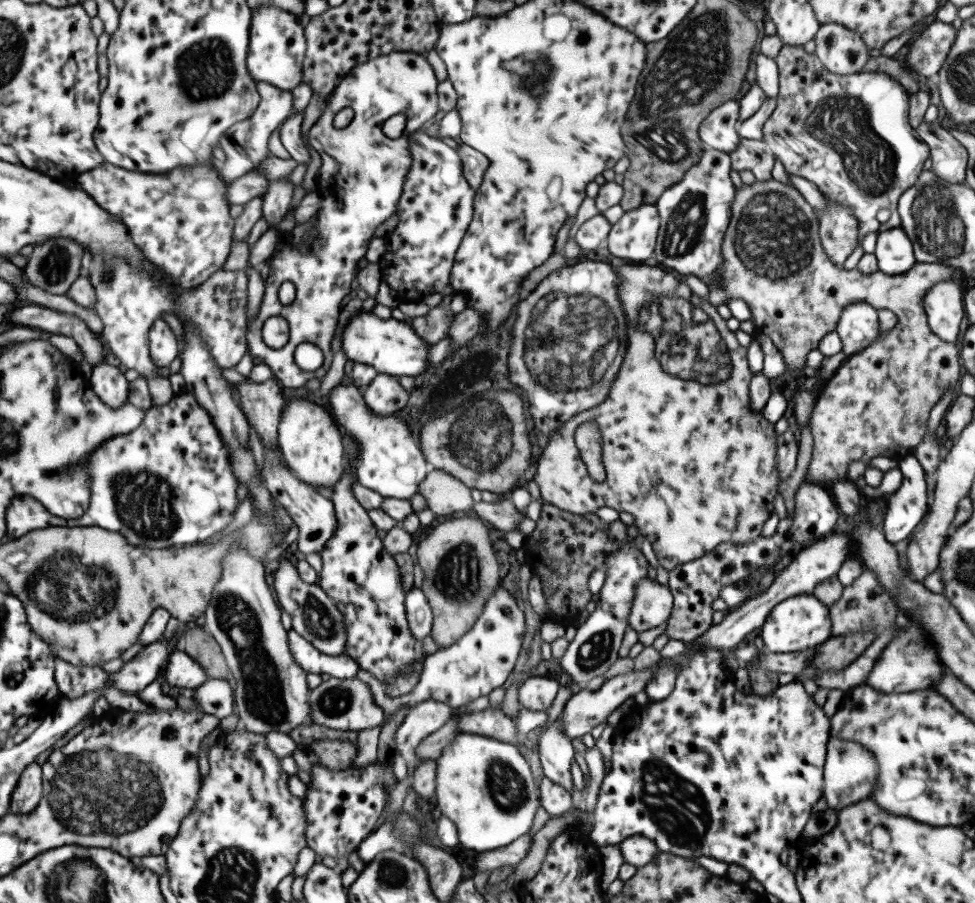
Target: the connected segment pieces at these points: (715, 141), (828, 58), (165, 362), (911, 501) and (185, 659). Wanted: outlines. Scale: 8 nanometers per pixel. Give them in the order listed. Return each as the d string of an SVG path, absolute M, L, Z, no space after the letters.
M729 100L717 106L700 124L698 134L705 147L730 154L739 145L739 102Z
M838 23L821 24L813 41L815 55L830 72L836 74L864 72L862 67L872 57L861 36Z
M158 319L149 330L149 353L156 366L170 366L178 357L178 340L166 321Z
M910 454L899 461L898 467L903 474L903 481L901 487L888 495L887 512L885 512L881 529L884 531L888 542L899 547L903 542L906 542L908 537L912 536L918 529L917 526L925 520L929 512L929 504L926 472L924 472L918 459L913 454Z
M176 650L164 666L163 678L168 685L177 688L194 689L208 681L206 669L202 668L183 650Z

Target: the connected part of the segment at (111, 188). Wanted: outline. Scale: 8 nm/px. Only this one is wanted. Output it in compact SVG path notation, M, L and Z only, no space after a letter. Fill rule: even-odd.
M104 161L100 167L84 172L77 178L76 184L108 214L122 219L128 226L132 243L182 289L193 289L201 285L211 274L222 269L230 256L235 220L230 217L231 206L228 206L226 200L229 184L220 180L215 166L172 170L170 174L138 174Z

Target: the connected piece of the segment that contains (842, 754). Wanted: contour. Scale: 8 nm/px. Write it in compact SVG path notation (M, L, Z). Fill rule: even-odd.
M830 736L823 768L823 797L826 799L826 804L838 812L843 807L868 799L870 794L874 794L878 771L874 753L869 752L860 742Z

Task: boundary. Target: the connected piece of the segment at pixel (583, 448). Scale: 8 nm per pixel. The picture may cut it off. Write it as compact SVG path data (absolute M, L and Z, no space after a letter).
M585 422L577 427L575 444L581 459L587 465L589 475L598 482L605 477L605 468L602 464L602 440L597 422Z

